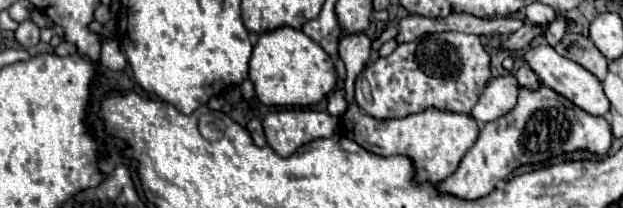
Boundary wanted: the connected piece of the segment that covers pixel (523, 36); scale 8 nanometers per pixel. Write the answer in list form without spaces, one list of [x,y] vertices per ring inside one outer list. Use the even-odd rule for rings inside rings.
[[[525,23],[519,31],[511,33],[507,39],[501,41],[499,51],[509,51],[509,53],[511,53],[511,51],[519,51],[519,49],[527,47],[529,41],[531,41],[533,37],[537,37],[537,35],[543,35],[543,29],[537,27],[537,25],[529,25],[529,23]]]

